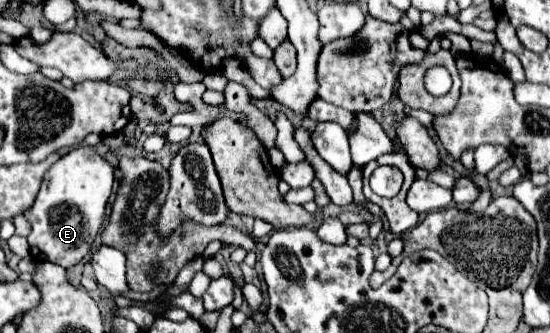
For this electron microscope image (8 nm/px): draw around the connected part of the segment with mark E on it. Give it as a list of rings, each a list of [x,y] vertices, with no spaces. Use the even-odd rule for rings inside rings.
[[[79,145],[63,155],[45,173],[35,203],[25,209],[31,223],[29,251],[37,261],[51,261],[61,267],[73,267],[89,255],[95,235],[101,231],[105,203],[113,189],[113,167],[89,145]]]

